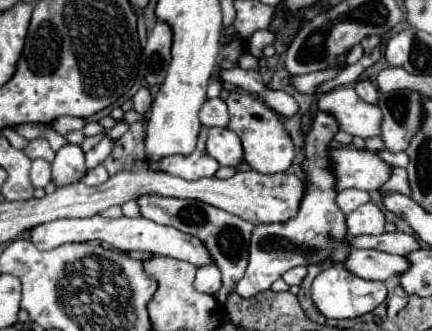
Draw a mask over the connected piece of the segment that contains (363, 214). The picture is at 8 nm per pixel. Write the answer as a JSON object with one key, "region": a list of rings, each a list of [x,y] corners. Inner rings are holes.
{"region":[[[368,202],[356,208],[354,212],[350,212],[346,216],[346,224],[350,236],[362,236],[362,234],[378,236],[384,232],[384,214],[376,204]]]}

